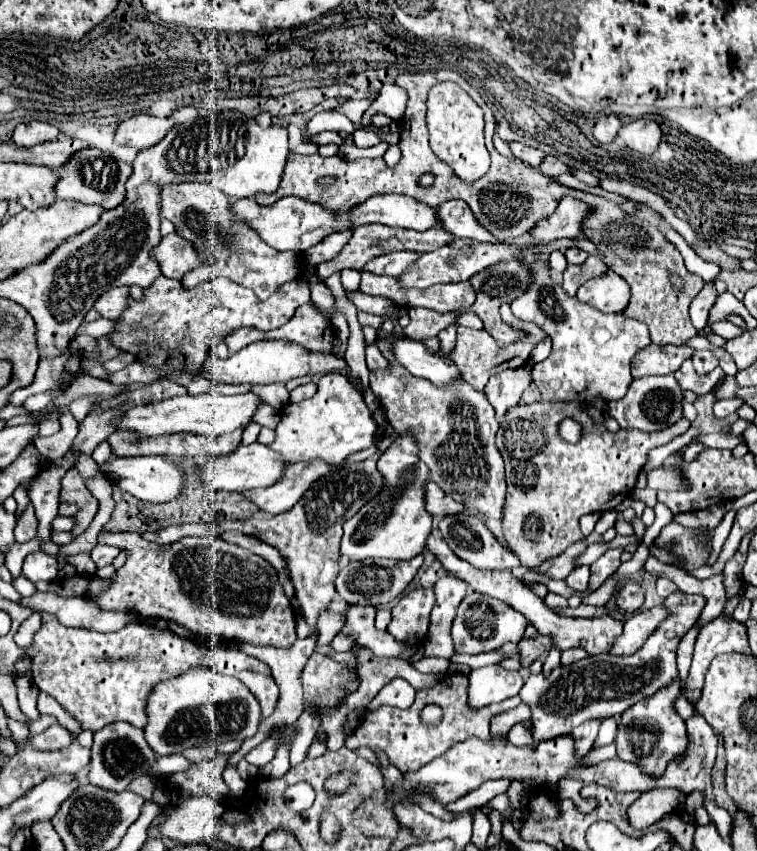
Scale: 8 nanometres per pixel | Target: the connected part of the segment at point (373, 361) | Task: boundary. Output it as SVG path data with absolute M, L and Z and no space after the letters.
M367 346L367 366L369 370L385 370L389 366L387 358L383 358L381 350L377 346Z

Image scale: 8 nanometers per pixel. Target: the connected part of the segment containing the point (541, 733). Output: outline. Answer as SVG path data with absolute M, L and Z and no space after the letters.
M675 590L665 598L665 606L671 616L635 654L625 658L615 658L613 654L595 654L571 666L555 668L549 678L543 678L543 674L529 676L519 696L523 702L533 706L531 722L535 742L565 736L571 732L571 728L583 724L589 718L619 716L627 710L627 706L633 706L635 702L655 694L655 690L667 686L677 676L677 644L697 622L705 602L705 596Z

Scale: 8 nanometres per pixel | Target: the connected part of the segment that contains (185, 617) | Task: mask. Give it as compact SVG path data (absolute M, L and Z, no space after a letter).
M100 532L98 543L119 546L129 550L125 570L117 570L111 578L109 588L97 598L87 598L97 604L101 610L127 612L143 618L161 618L167 622L177 622L185 626L199 638L223 638L233 642L247 642L253 646L273 646L273 648L291 648L297 640L295 634L295 616L291 602L285 598L283 586L277 580L277 570L263 560L261 556L243 550L235 544L229 544L221 536L205 538L183 538L169 546L159 546L147 542L137 532Z

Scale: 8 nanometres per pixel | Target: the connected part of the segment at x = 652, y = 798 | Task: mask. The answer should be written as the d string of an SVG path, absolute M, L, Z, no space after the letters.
M655 788L655 790L643 792L641 798L629 808L631 826L637 830L645 830L651 824L655 824L661 816L669 814L669 810L681 808L683 802L685 802L685 794L679 790Z

